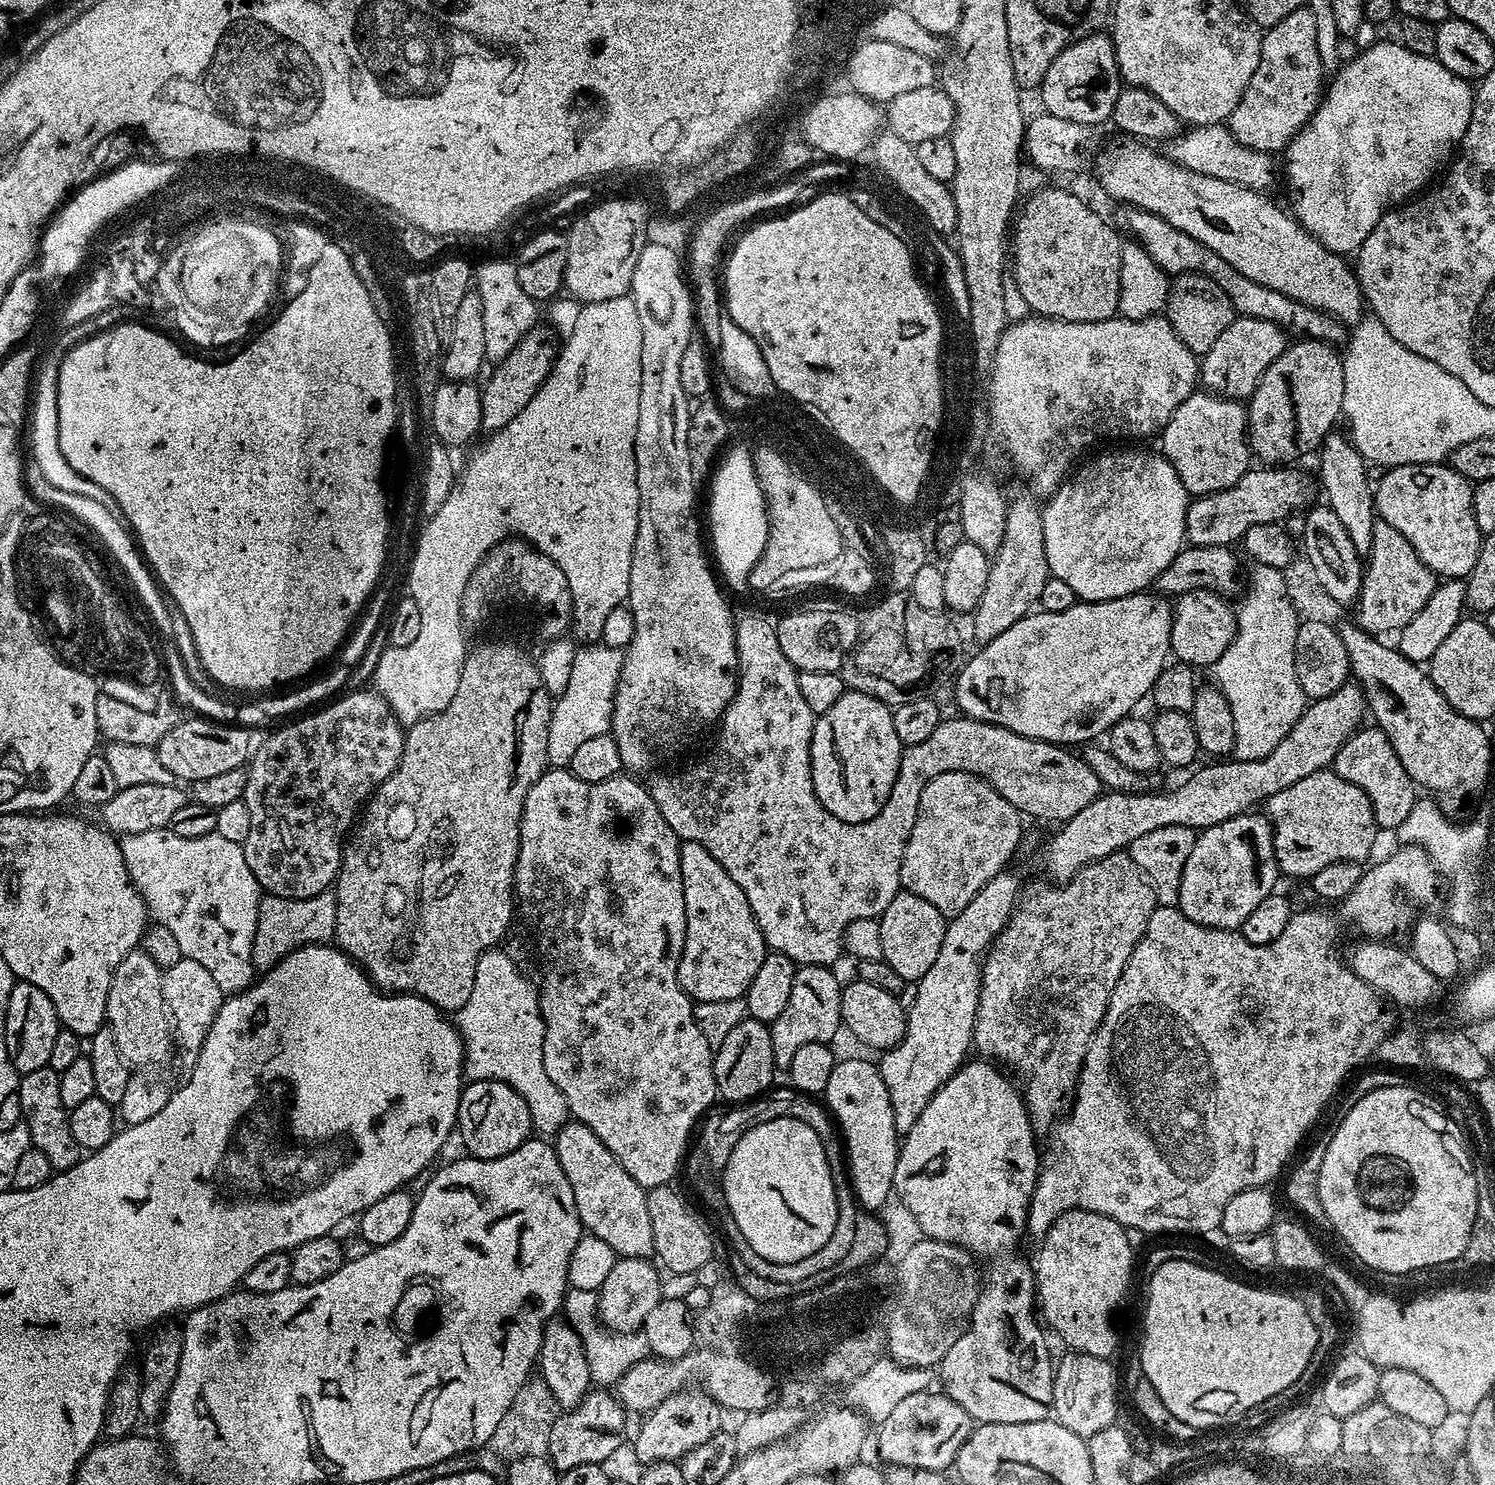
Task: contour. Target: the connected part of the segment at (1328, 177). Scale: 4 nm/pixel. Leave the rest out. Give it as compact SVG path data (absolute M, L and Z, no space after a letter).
M1391 42L1373 43L1365 52L1363 50L1357 51L1341 67L1340 71L1331 77L1321 102L1316 107L1315 114L1308 120L1308 125L1289 142L1287 148L1282 153L1283 159L1289 160L1288 172L1292 175L1293 186L1296 187L1296 193L1292 196L1293 209L1291 208L1296 221L1310 235L1318 238L1318 242L1322 242L1322 246L1326 246L1331 252L1341 254L1355 254L1359 252L1362 242L1366 242L1370 230L1374 230L1374 226L1378 226L1378 222L1384 217L1385 212L1389 211L1393 206L1403 205L1405 201L1415 197L1421 189L1431 185L1437 179L1441 169L1453 159L1454 150L1459 149L1460 143L1464 141L1466 126L1470 126L1470 114L1472 113L1473 85L1467 80L1458 78L1458 74L1450 74L1450 70L1446 70L1446 66L1442 66L1442 62L1438 62L1435 56L1410 54L1410 50L1406 50L1402 46Z

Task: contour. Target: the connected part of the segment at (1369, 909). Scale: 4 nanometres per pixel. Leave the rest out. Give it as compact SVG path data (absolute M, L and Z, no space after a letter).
M1417 844L1397 847L1393 856L1377 862L1373 868L1365 867L1360 881L1342 901L1344 916L1361 932L1361 937L1387 941L1399 932L1407 933L1417 919L1416 908L1424 908L1436 900L1440 892L1441 873L1425 848Z

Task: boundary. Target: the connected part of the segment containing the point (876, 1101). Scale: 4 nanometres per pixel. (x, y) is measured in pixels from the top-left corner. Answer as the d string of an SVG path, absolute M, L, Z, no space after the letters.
M837 1059L822 1100L842 1133L848 1178L852 1181L852 1193L856 1195L857 1205L869 1213L879 1213L894 1192L894 1170L902 1143L894 1126L890 1094L886 1090L886 1082L882 1082L879 1067L868 1060Z

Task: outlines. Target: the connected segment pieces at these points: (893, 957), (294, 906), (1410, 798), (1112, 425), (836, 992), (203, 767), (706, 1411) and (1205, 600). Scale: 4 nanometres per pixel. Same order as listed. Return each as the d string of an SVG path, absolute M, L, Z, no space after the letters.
M900 891L886 906L884 913L878 918L882 930L882 954L886 961L905 982L915 982L930 970L934 958L938 958L938 950L942 950L942 938L946 934L946 918L926 898L918 898L918 894Z
M329 890L314 898L282 898L265 895L258 906L258 926L254 930L252 963L257 969L273 968L296 948L307 944L328 944L336 934L336 893Z
M1375 726L1361 727L1341 746L1330 768L1346 778L1346 782L1354 782L1354 786L1358 786L1358 790L1370 798L1377 829L1400 828L1402 822L1406 822L1410 810L1414 810L1418 799L1417 785L1413 784L1410 774L1406 774L1402 762L1398 762L1398 754L1394 754L1394 746L1382 729Z
M1028 314L1028 317L1026 317L1025 320L1019 321L1019 319L1017 319L1015 322L1013 322L1010 326L1010 329L1011 331L1008 332L1008 335L1004 336L1004 340L1002 342L998 342L996 353L995 355L993 355L994 359L996 359L996 372L992 388L992 416L996 418L996 433L999 433L999 436L1003 437L1004 439L1004 443L1008 445L1008 453L1010 454L1010 458L1012 459L1012 468L1015 469L1015 471L1020 471L1021 474L1024 475L1026 479L1028 479L1029 486L1033 488L1033 490L1031 489L1031 491L1035 493L1037 497L1041 496L1040 498L1047 498L1051 496L1052 493L1055 492L1056 489L1064 483L1066 477L1073 471L1074 465L1072 465L1072 463L1074 463L1075 460L1078 459L1079 456L1082 455L1083 452L1086 451L1087 448L1095 442L1096 436L1153 435L1152 437L1155 437L1157 433L1164 429L1164 427L1166 426L1166 422L1170 422L1170 418L1174 414L1174 410L1178 410L1178 406L1182 406L1182 402L1186 402L1186 398L1188 396L1191 396L1192 393L1197 391L1198 388L1198 357L1189 350L1189 348L1186 346L1186 342L1182 342L1182 338L1178 338L1178 334L1174 334L1174 326L1170 326L1168 317L1164 314L1147 316L1146 318L1142 318L1141 320L1125 320L1123 318L1113 318L1110 320L1103 320L1102 322L1070 322L1069 320L1056 320L1055 318L1053 318L1053 316L1037 316L1035 314Z
M802 964L797 967L786 1010L782 1010L782 1014L778 1014L778 1018L770 1024L777 1069L787 1070L794 1054L801 1046L806 1046L806 1042L831 1045L832 1039L842 1032L842 980L832 971L831 967L822 964Z
M207 718L181 719L156 744L158 758L162 758L162 766L170 770L173 778L180 782L191 782L198 778L211 778L213 774L226 774L226 770L244 768L254 748L254 739L247 727L237 726L232 722L217 722Z
M683 1390L666 1398L643 1419L644 1425L640 1433L634 1437L634 1445L638 1458L644 1466L656 1464L659 1460L675 1460L677 1462L694 1446L702 1446L706 1438L721 1431L720 1414L722 1408L704 1390Z
M1194 590L1175 597L1172 613L1172 642L1170 652L1179 663L1199 666L1215 666L1218 658L1230 646L1236 636L1236 612L1227 599L1214 592Z

